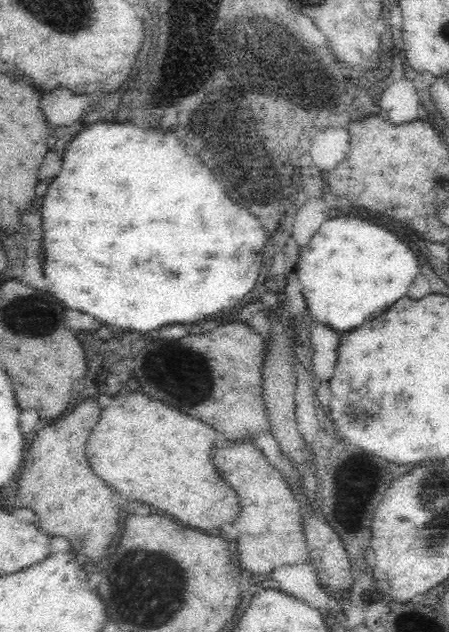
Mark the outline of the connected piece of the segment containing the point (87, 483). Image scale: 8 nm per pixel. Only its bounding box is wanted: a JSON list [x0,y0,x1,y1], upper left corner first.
[18,402,120,560]

